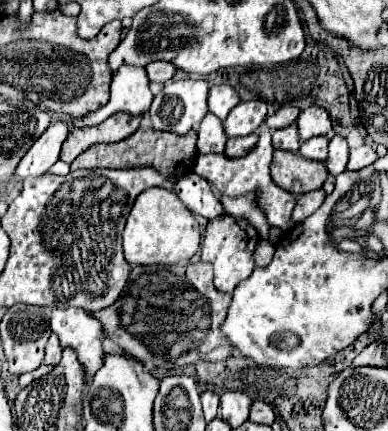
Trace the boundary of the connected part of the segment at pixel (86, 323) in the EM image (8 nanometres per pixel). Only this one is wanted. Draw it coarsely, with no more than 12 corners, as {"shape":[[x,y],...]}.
{"shape":[[51,308],[51,330],[85,366],[103,362],[101,322],[83,308]]}

